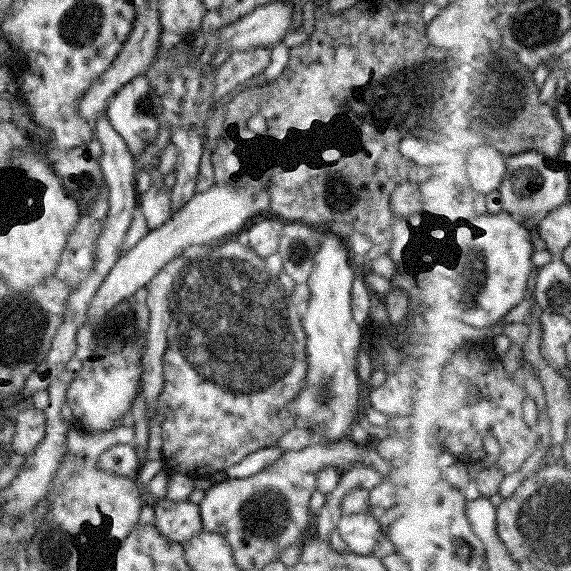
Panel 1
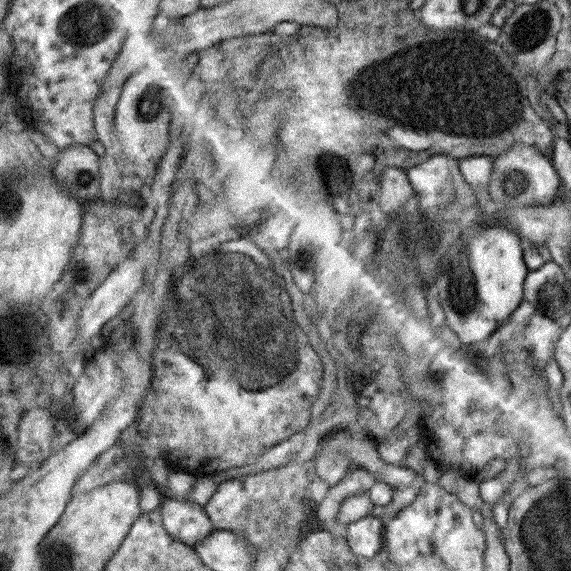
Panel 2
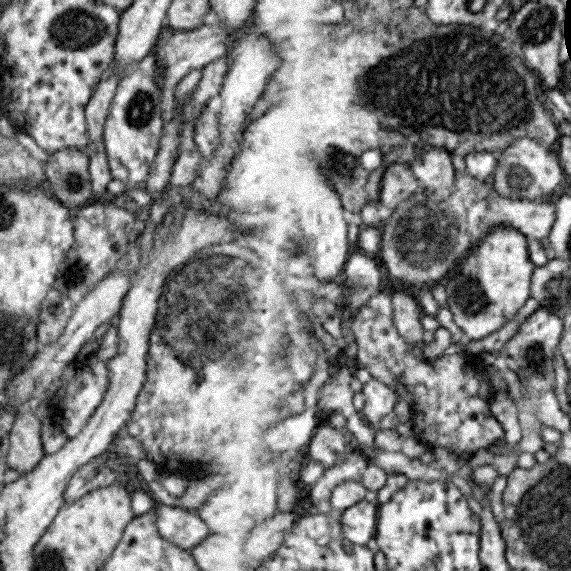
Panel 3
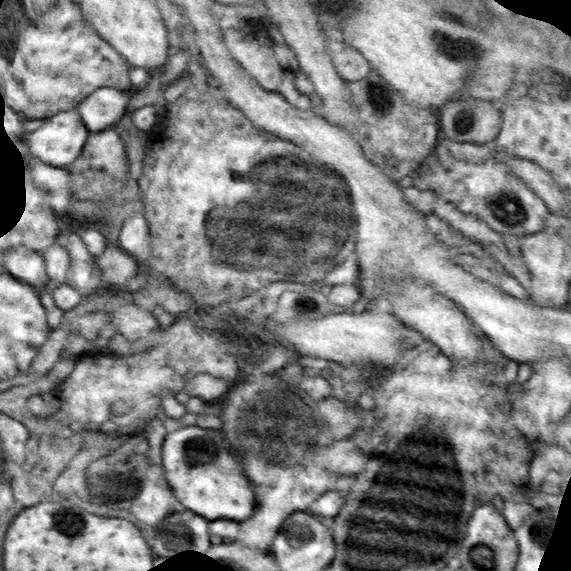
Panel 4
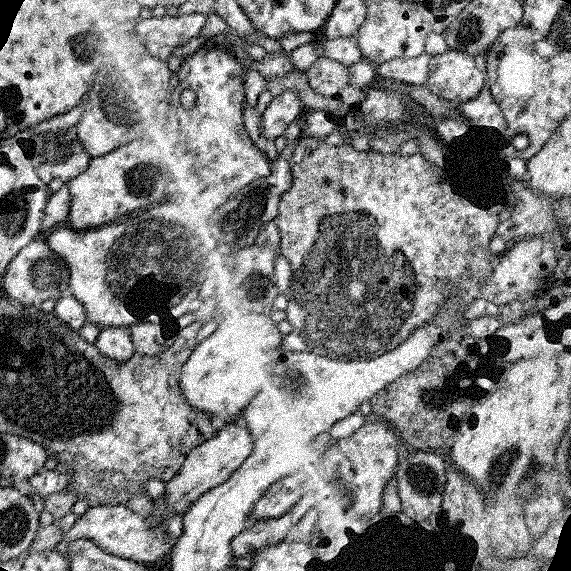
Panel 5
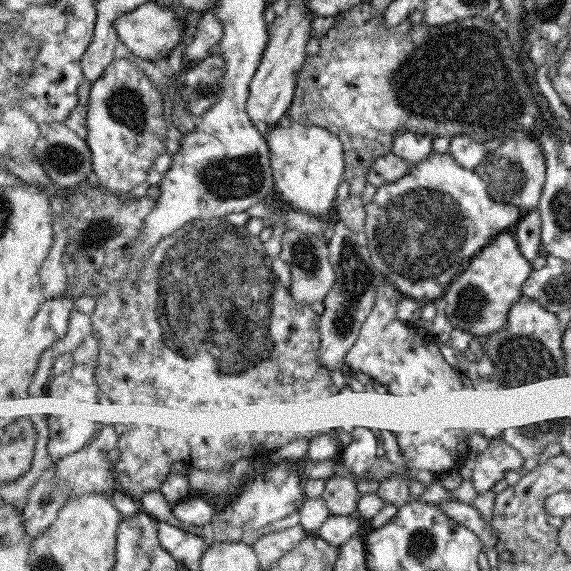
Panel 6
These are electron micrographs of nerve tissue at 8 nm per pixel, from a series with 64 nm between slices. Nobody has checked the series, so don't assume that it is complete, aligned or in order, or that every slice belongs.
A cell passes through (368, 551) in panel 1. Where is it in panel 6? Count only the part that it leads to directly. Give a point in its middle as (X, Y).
(351, 570)

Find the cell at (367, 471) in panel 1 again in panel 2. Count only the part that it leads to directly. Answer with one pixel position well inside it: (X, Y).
(358, 480)

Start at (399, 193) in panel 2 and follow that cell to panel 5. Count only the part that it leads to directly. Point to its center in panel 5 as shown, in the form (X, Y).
(149, 337)

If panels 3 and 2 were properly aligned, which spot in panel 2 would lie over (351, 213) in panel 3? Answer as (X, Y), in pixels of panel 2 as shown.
(344, 217)

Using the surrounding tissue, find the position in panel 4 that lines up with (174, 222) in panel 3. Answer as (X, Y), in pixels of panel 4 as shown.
(392, 207)

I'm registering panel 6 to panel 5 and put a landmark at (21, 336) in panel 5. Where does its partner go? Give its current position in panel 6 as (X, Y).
(502, 108)

